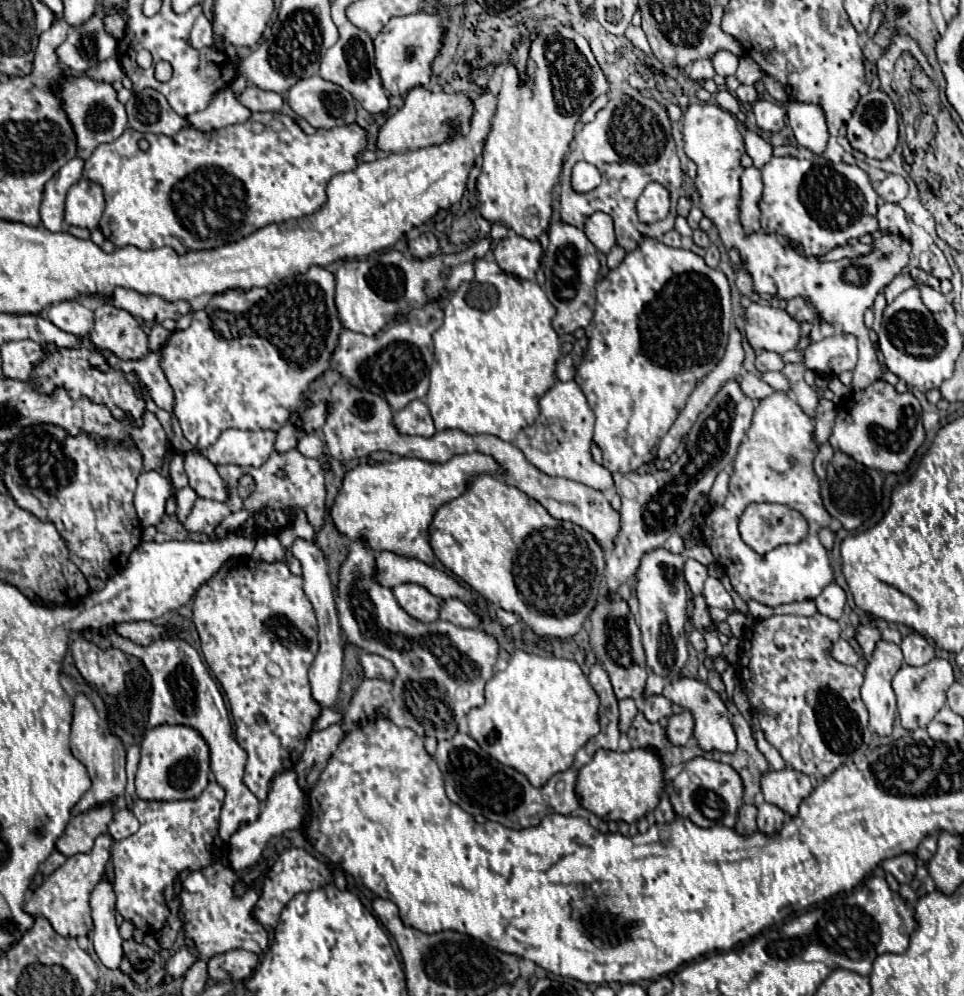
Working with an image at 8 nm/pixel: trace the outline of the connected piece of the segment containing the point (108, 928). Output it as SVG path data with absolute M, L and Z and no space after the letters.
M107 875L97 883L97 887L91 893L91 915L95 923L95 953L101 959L101 963L109 969L119 969L123 949L123 939L119 937L117 921L115 921L115 891Z

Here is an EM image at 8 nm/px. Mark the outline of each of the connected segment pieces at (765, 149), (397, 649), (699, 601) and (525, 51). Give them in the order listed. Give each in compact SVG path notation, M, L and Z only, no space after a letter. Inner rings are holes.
M745 129L743 139L745 139L747 155L753 159L753 165L757 165L757 167L761 169L761 167L771 159L771 151L773 151L773 147L771 147L767 141L763 141L757 133L749 131L749 129Z
M363 539L351 541L345 561L339 569L337 583L337 613L345 643L355 645L363 651L373 651L389 659L397 669L397 679L393 681L393 705L389 707L389 719L399 727L413 729L419 737L431 735L435 739L449 739L457 733L457 721L463 719L469 709L483 703L483 687L493 677L493 665L499 655L499 645L493 637L477 629L463 629L449 621L421 623L401 609L391 589L383 587L375 579L377 567L375 557Z
M697 595L697 597L693 597L693 603L695 603L695 609L693 609L693 623L695 623L695 627L701 631L701 627L713 625L713 621L711 621L711 617L709 617L707 603L705 603L703 595Z
M527 33L527 35L523 35L521 39L513 41L511 49L507 49L507 61L505 61L505 65L511 63L511 65L517 69L521 85L523 85L525 79L527 79L525 69L527 69L527 57L529 57L529 47L531 47L533 39L535 39L535 35L533 35L533 33Z

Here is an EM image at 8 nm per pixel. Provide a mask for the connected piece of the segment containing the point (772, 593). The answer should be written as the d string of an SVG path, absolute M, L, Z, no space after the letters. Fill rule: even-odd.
M783 391L765 397L753 415L753 425L739 447L737 461L731 473L729 495L719 507L711 507L705 515L701 533L713 551L715 561L729 575L735 591L745 599L755 599L767 607L805 601L817 597L823 587L833 581L833 571L825 547L817 539L817 531L831 523L819 497L819 479L813 473L817 445L813 441L813 421L803 409ZM749 503L781 503L797 509L809 523L809 535L803 543L781 545L769 553L755 553L739 537L739 517Z

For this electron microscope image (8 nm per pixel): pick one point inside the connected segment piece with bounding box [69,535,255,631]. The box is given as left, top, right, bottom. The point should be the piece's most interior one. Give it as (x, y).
(159, 577)

